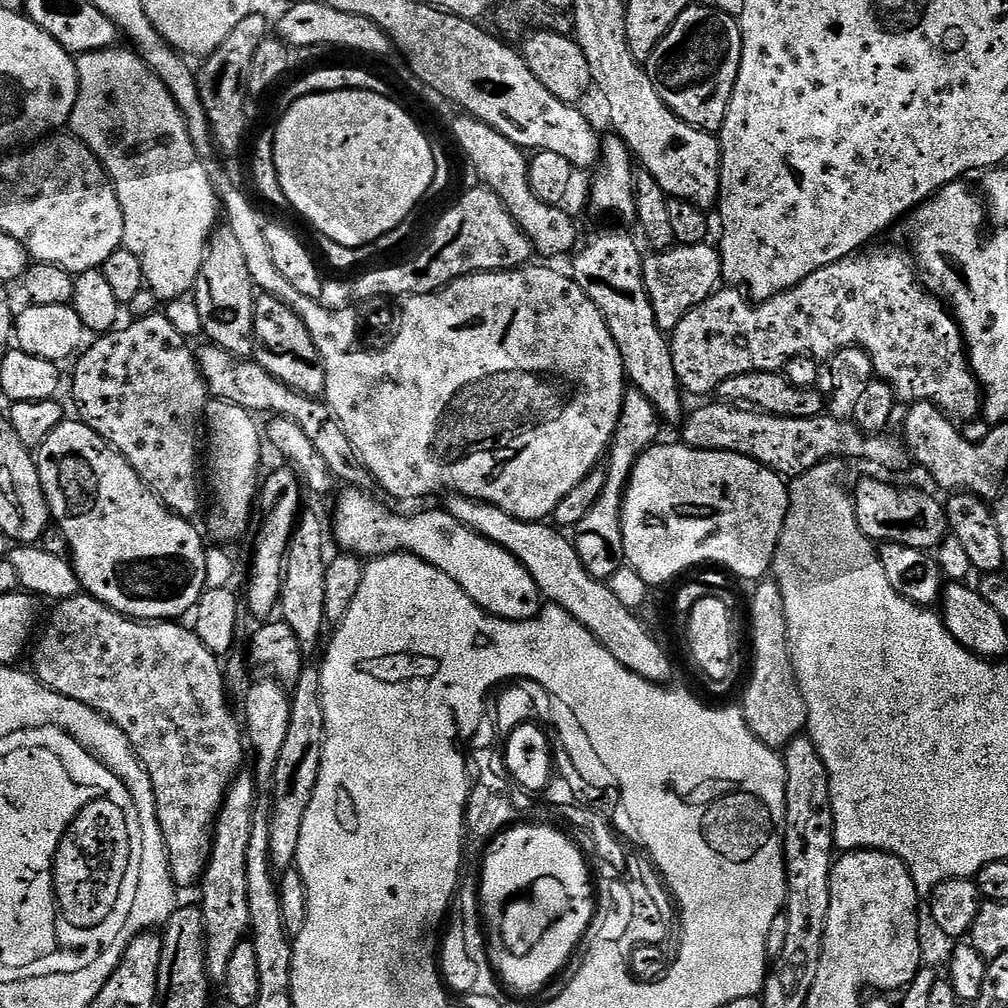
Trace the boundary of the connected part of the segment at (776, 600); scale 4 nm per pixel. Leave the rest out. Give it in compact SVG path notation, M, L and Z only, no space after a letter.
M764 578L755 585L752 601L748 604L748 628L752 631L752 673L744 688L742 715L749 730L767 748L783 749L795 736L805 731L808 709L796 685L796 671L788 653L788 635L782 594L775 579Z

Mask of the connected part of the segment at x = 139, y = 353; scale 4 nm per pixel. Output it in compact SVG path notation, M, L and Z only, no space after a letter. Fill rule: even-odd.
M144 316L141 320L133 322L129 328L117 327L115 330L101 335L96 341L89 343L87 347L79 353L78 359L75 361L76 369L72 372L72 400L76 403L75 415L80 423L90 426L90 430L94 430L101 436L107 444L111 444L116 451L121 452L126 458L126 462L132 469L142 478L142 482L150 489L155 496L167 508L178 513L179 516L185 518L195 517L195 512L200 508L200 460L202 452L196 449L196 423L201 423L204 415L204 409L208 407L210 393L204 380L200 377L200 368L196 364L196 352L188 349L188 344L184 341L184 336L167 320L164 316Z

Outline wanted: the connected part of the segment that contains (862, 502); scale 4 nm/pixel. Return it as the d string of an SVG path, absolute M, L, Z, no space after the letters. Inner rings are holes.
M860 480L856 492L854 488L852 506L862 534L873 542L889 540L902 542L902 546L935 550L942 538L949 535L944 504L920 488L895 488L884 480Z

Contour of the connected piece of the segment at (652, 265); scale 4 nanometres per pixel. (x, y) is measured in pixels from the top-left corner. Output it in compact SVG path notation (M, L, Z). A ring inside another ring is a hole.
M711 243L672 246L644 256L644 285L654 310L656 325L671 330L682 318L705 298L717 291L722 280L720 254ZM717 283L717 284L716 284Z

